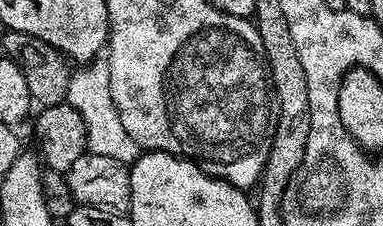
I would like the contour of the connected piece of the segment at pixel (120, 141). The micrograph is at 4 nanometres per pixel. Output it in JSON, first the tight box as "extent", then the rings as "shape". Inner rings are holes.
{"extent":[66,57,141,165],"shape":[[[98,57],[89,64],[76,68],[70,74],[66,102],[83,117],[84,127],[88,133],[86,148],[90,154],[112,157],[126,165],[131,165],[141,154],[138,143],[127,135],[118,109],[115,108],[110,91],[110,67],[106,58]]]}

